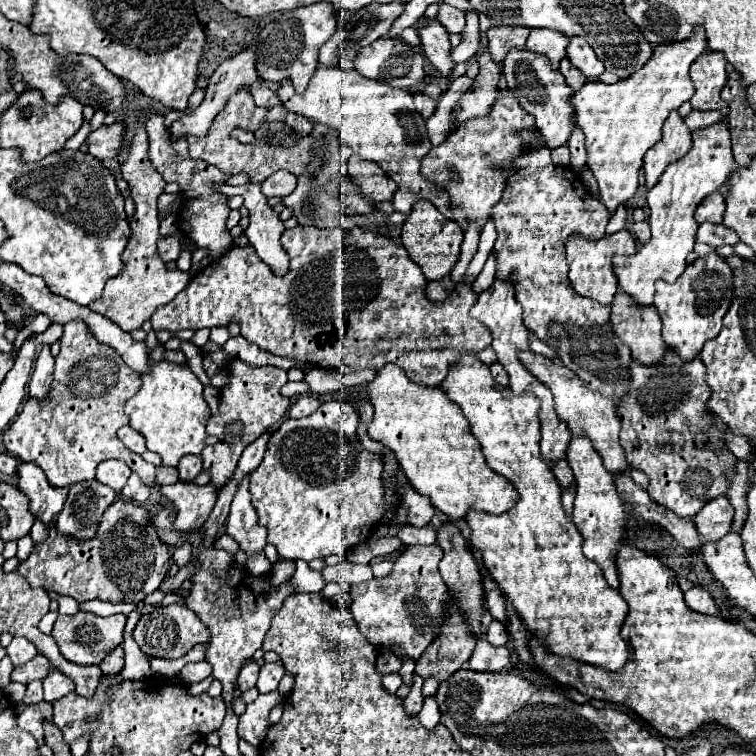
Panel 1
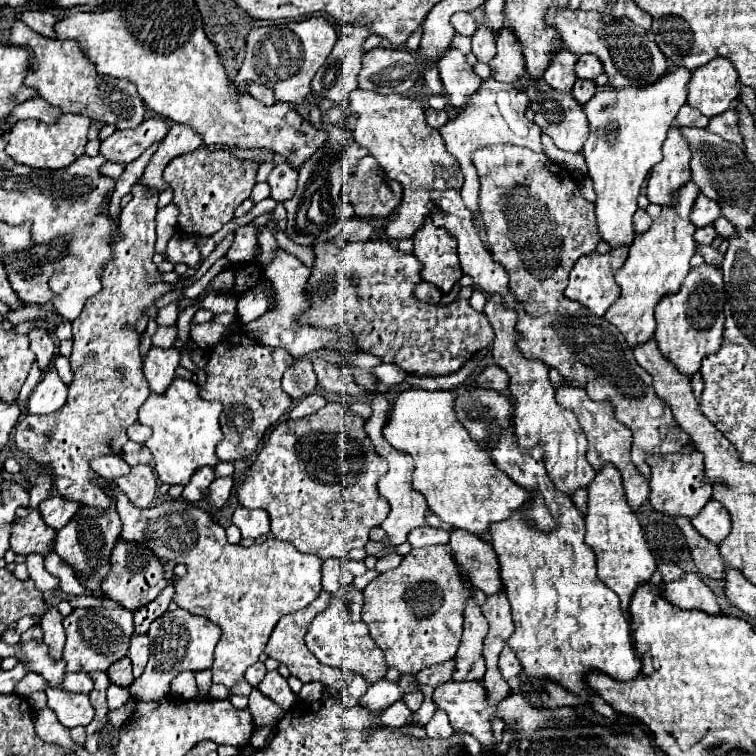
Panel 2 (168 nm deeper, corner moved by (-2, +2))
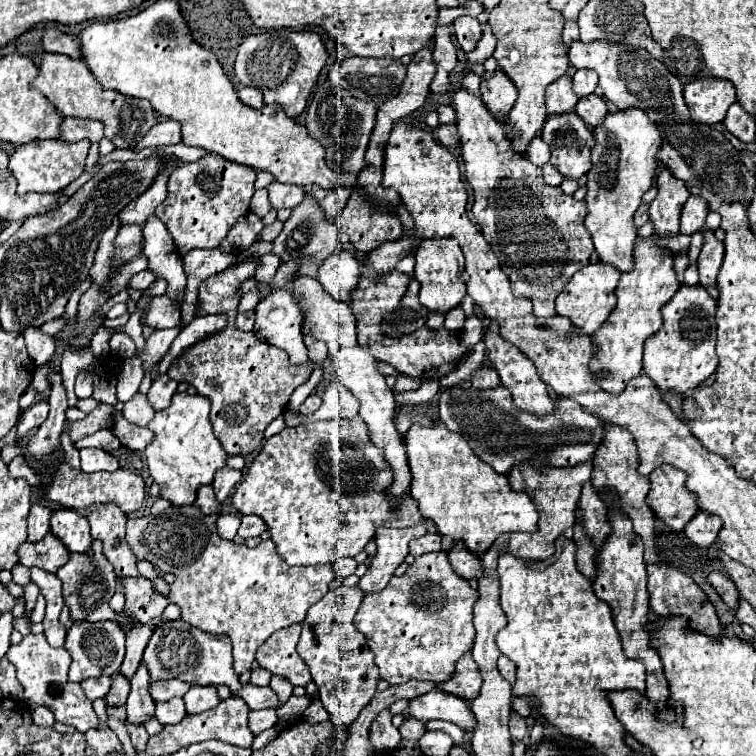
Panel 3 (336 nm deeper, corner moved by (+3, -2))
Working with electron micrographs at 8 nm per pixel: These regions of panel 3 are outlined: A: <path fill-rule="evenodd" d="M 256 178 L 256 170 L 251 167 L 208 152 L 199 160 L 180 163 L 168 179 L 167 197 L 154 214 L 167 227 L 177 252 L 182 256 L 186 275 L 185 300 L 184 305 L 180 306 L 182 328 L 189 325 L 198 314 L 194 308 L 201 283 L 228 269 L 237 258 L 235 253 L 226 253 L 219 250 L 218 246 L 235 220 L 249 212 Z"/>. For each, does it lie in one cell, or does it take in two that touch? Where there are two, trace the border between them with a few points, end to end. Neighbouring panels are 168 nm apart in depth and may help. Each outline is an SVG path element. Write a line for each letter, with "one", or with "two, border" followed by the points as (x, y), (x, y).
A: two, border (217, 248), (191, 248), (182, 256)

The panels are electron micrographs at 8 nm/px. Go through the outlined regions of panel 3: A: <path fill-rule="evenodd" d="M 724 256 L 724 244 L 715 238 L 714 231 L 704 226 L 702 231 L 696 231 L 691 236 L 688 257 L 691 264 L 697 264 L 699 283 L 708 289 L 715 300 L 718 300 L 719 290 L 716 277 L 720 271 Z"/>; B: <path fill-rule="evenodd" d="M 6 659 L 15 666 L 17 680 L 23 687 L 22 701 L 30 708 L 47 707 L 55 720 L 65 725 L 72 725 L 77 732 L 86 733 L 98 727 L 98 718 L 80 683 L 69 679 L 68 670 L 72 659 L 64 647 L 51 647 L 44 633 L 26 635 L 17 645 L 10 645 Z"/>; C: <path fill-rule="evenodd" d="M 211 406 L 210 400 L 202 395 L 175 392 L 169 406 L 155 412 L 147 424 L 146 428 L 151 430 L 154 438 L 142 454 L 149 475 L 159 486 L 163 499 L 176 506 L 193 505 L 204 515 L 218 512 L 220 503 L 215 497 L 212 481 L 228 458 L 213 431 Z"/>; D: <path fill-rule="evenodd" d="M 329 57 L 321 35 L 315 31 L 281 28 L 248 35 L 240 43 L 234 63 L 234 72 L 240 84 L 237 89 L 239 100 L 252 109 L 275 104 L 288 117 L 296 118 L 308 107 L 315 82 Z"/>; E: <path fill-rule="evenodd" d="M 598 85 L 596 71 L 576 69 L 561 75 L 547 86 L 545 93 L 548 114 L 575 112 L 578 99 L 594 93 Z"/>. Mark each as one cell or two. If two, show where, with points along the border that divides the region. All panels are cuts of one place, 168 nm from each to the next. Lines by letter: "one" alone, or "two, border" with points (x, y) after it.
A: two, border (702, 231), (704, 242), (697, 255), (696, 262)
B: one
C: two, border (211, 484), (201, 484), (196, 489), (192, 504)
D: two, border (240, 87), (242, 85), (254, 86), (262, 94), (264, 103)
E: two, border (573, 71), (571, 74), (571, 88), (579, 98)

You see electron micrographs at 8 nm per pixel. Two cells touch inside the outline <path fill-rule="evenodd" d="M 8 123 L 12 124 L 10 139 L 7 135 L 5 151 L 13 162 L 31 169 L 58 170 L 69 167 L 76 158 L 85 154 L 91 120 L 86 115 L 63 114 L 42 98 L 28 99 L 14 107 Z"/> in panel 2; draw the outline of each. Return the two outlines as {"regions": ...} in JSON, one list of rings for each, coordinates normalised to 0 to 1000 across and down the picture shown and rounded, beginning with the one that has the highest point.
{"regions":[[[[56,130],[37,131],[37,134],[19,142],[11,163],[42,157],[56,163],[74,164],[81,152],[83,149],[79,143],[70,142]]],[[[83,151],[74,164],[56,163],[36,157],[16,163],[13,184],[9,179],[7,200],[16,208],[17,214],[36,218],[41,224],[77,225],[91,221],[101,209],[112,204],[116,190],[116,172],[120,159],[114,152]]]]}

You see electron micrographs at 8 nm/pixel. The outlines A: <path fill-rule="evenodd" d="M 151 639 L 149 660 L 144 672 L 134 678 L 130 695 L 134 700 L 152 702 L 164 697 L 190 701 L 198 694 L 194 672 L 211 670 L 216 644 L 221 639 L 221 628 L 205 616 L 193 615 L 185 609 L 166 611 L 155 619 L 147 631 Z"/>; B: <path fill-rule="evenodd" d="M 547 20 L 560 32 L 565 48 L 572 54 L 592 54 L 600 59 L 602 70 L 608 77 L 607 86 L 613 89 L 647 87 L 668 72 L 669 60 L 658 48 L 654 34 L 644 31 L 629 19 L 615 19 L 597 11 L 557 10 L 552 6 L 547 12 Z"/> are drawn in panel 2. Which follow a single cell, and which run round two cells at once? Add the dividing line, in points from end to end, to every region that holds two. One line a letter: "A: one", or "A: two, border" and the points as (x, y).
A: two, border (193, 672), (181, 671), (171, 681), (171, 695)
B: one

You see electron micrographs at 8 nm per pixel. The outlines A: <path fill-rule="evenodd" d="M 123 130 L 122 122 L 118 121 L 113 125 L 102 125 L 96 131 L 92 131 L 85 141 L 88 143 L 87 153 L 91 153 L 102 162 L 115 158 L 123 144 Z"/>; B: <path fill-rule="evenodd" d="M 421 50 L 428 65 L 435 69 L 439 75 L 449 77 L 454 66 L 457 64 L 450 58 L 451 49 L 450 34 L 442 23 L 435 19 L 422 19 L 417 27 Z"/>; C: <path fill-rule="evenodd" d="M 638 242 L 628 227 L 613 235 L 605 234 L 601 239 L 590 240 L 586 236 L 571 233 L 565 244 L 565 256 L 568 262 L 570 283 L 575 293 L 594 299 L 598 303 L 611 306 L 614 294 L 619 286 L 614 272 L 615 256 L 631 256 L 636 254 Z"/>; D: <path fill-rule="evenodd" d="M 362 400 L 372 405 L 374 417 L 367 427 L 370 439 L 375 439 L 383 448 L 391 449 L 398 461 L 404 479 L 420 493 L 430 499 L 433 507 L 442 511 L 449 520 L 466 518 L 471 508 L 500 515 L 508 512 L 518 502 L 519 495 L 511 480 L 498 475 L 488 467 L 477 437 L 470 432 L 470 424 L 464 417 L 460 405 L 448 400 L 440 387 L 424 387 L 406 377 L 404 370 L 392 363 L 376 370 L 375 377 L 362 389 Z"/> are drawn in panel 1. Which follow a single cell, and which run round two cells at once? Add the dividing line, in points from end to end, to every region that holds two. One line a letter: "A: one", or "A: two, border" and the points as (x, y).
A: one
B: one
C: one
D: one

